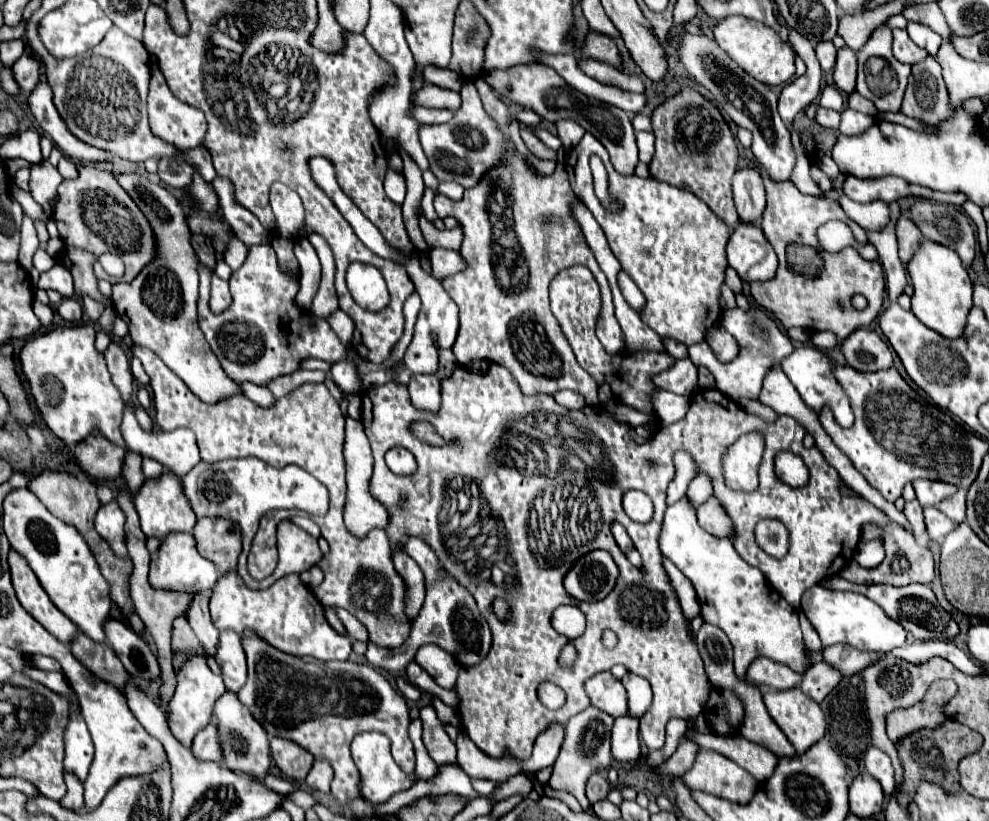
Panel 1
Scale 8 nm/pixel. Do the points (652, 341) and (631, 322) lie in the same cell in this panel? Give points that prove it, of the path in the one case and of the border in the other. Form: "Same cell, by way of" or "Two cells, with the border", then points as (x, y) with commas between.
Same cell, by way of (637, 339)

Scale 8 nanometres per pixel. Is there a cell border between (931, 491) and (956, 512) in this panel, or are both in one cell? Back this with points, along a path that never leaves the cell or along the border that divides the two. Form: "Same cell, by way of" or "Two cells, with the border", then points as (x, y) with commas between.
Two cells, with the border (936, 507), (941, 503), (941, 500), (945, 500), (945, 498), (952, 496), (953, 494), (955, 494), (955, 492), (957, 492), (958, 489)

